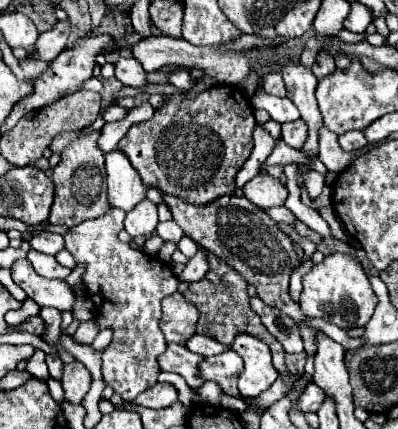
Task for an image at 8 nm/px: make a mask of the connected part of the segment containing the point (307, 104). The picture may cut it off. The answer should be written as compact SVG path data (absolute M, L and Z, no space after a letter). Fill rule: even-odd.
M293 59L285 61L285 65L279 65L279 69L287 87L287 97L297 105L301 119L309 127L309 137L307 137L303 151L309 153L311 157L317 157L317 151L319 151L317 131L319 127L323 127L321 113L319 113L317 99L315 99L317 77L313 77L309 67L303 67L299 61L293 61Z

